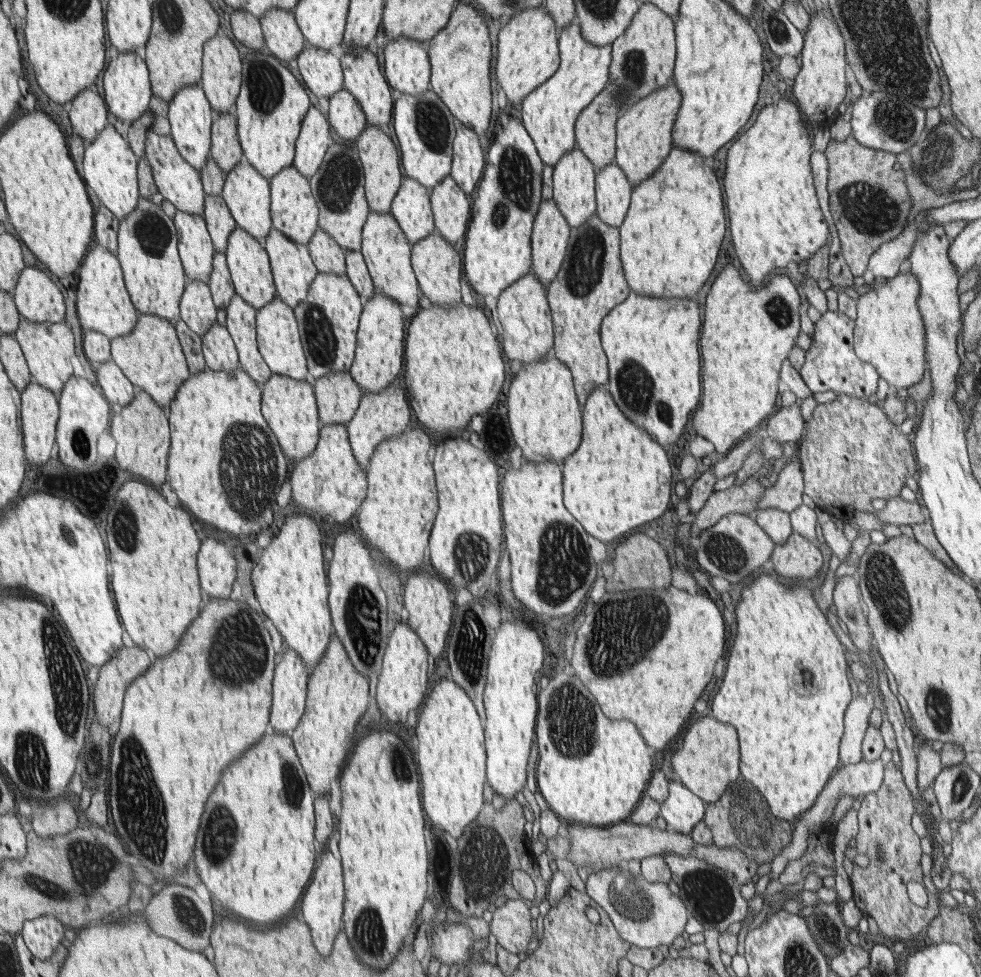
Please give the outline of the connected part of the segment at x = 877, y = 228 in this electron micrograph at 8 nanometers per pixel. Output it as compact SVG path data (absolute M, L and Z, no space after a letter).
M852 135L844 140L831 139L824 154L829 164L829 207L837 226L841 252L853 276L863 276L872 253L883 242L896 238L907 224L912 198L905 185L905 173L892 167L897 162L895 154L862 146Z

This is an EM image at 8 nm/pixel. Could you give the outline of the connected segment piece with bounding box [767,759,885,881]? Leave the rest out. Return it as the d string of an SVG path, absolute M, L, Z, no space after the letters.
M880 759L875 760L874 762L862 760L858 762L858 764L840 765L826 783L824 790L817 796L814 806L793 822L793 834L790 845L782 850L782 853L780 853L778 857L774 857L770 863L771 872L767 875L770 877L770 880L778 880L780 874L784 872L790 861L804 856L805 852L808 850L808 838L814 835L814 830L818 830L820 826L824 826L824 823L830 820L830 816L832 815L832 812L834 812L835 807L842 796L846 796L847 794L861 798L863 795L870 792L876 792L883 783L884 771L885 764Z

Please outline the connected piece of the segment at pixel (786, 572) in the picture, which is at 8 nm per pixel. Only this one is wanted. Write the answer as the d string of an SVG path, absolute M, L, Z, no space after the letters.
M796 531L791 533L783 545L775 545L771 557L773 568L786 579L810 580L822 566L822 553L815 541L802 537Z

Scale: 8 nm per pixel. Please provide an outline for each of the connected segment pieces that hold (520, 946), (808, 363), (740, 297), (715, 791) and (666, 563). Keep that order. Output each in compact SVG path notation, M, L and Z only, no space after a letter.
M522 898L509 899L493 912L489 929L504 950L518 956L525 953L534 936L530 908Z
M826 311L814 323L814 334L799 374L812 393L832 391L835 394L870 397L877 392L879 374L872 364L860 361L854 351L855 321L838 311Z
M728 264L718 273L706 300L703 336L700 338L704 395L700 408L693 411L692 426L698 435L712 442L716 451L728 453L746 432L754 431L762 420L766 420L766 416L774 412L774 402L778 398L776 386L780 380L780 366L790 355L801 331L802 302L796 286L784 272L775 273L764 284L755 287L742 278L734 264Z
M698 715L690 723L682 746L672 755L672 768L676 780L695 792L705 802L720 801L730 782L740 776L739 731L731 724L724 724L714 717Z
M638 532L627 536L626 540L616 547L612 566L614 566L614 573L606 579L607 592L640 588L662 590L672 585L672 569L668 554L654 536Z

